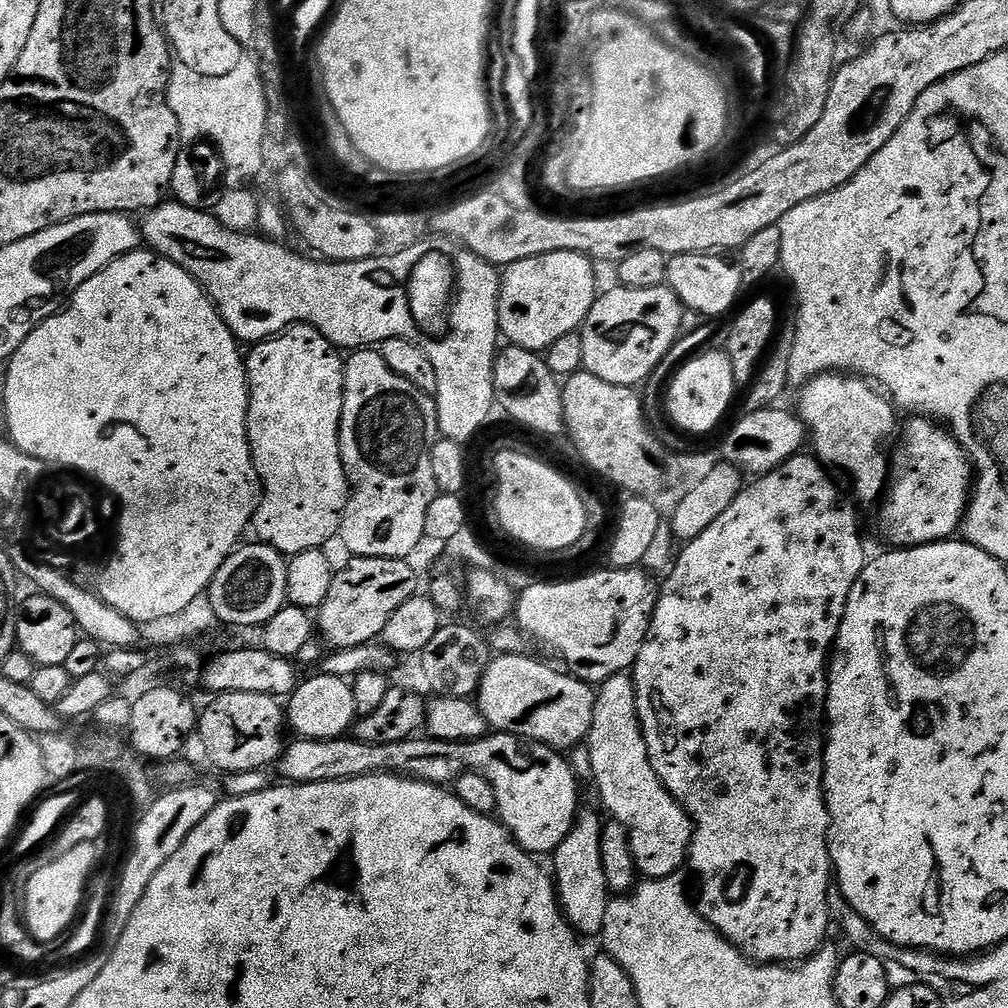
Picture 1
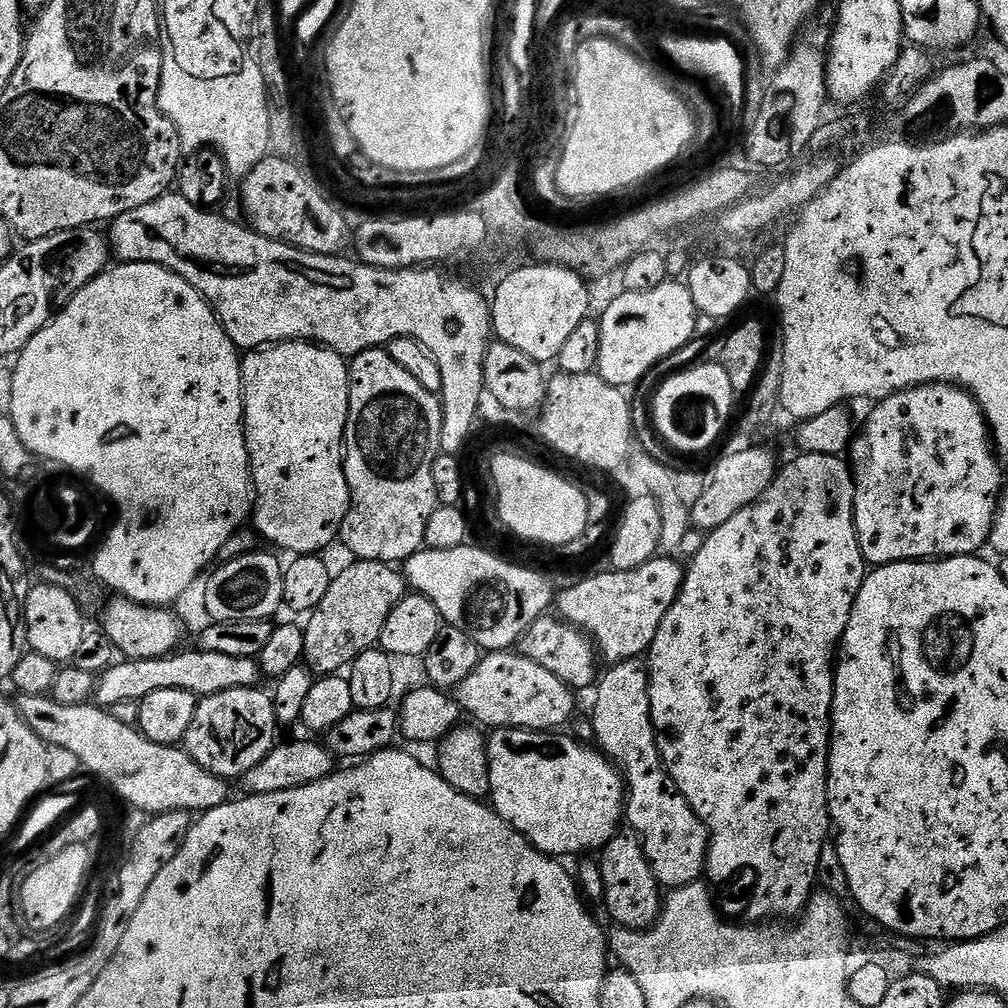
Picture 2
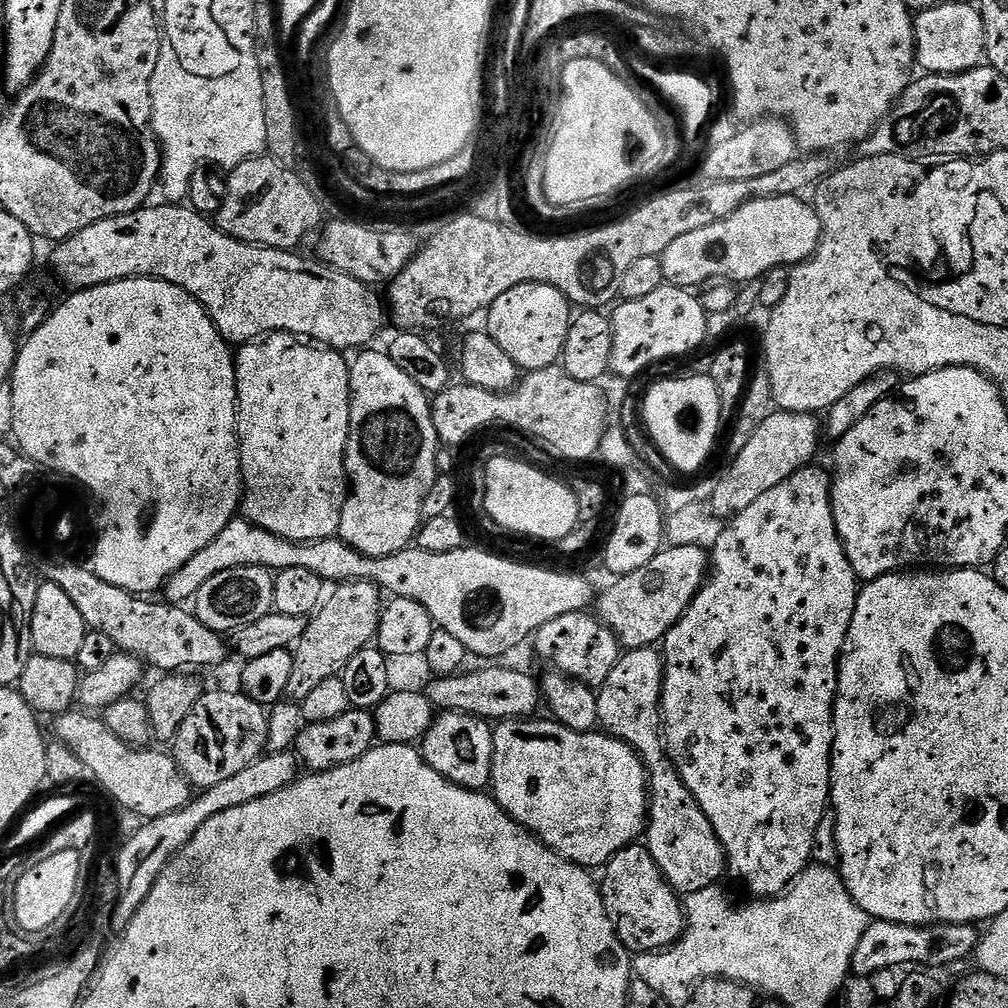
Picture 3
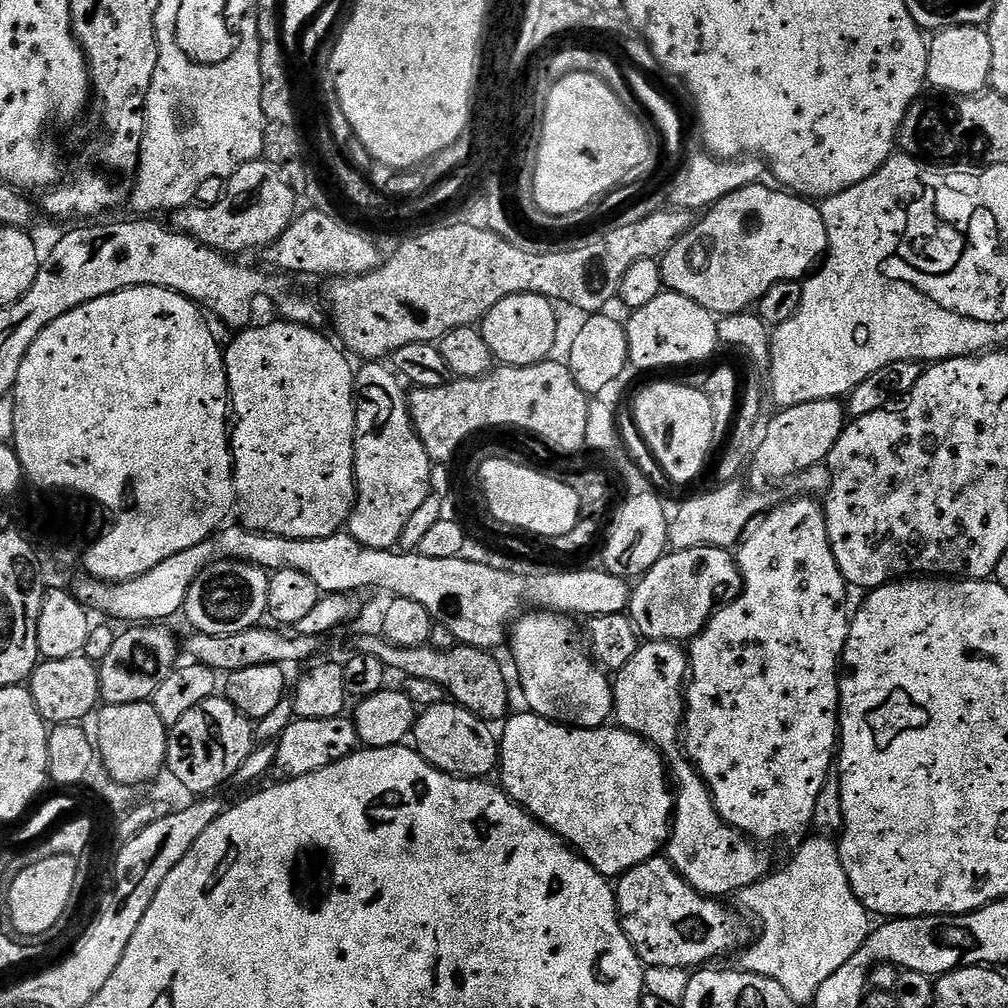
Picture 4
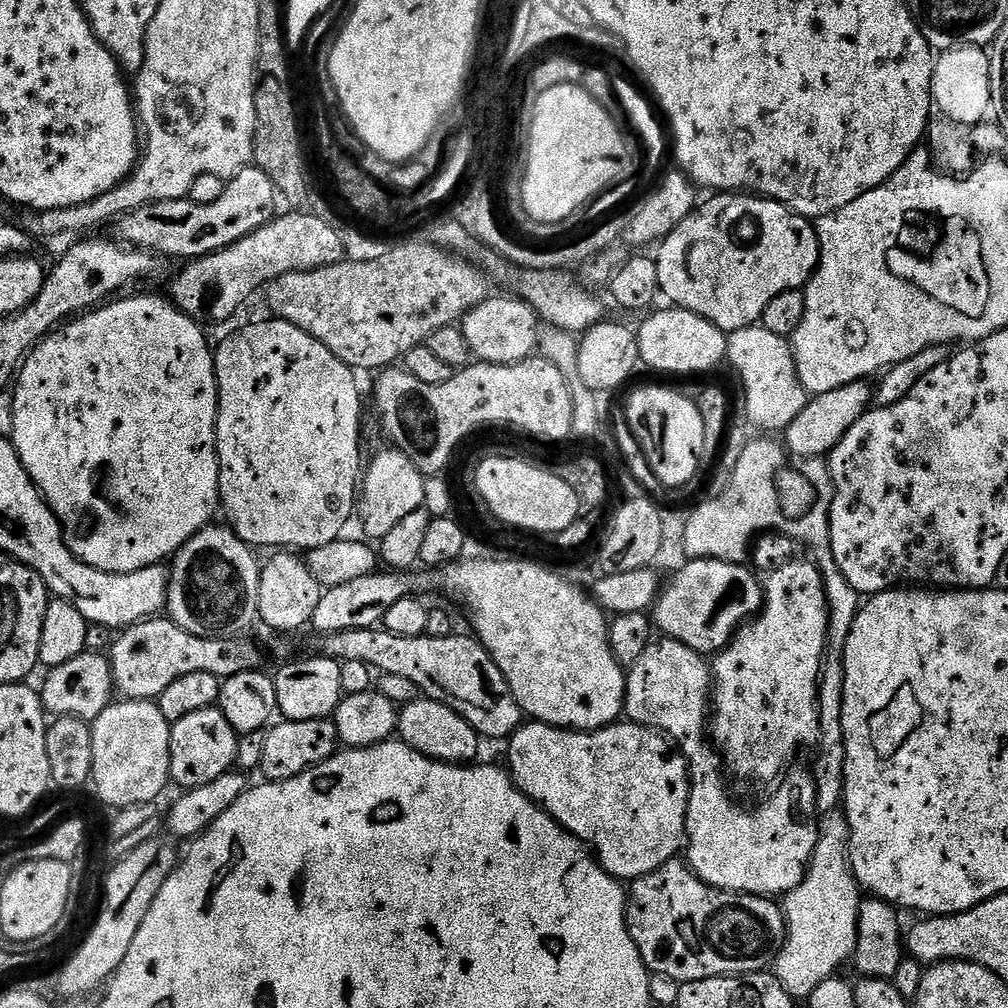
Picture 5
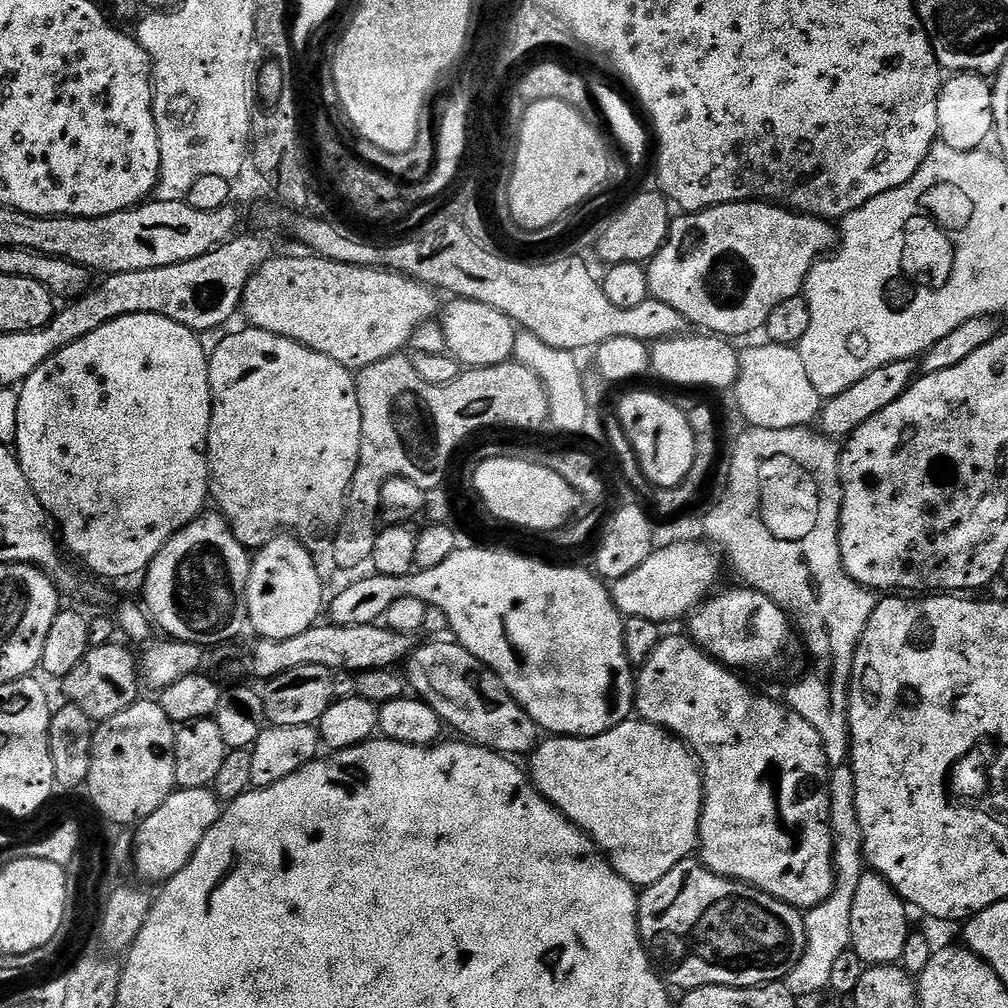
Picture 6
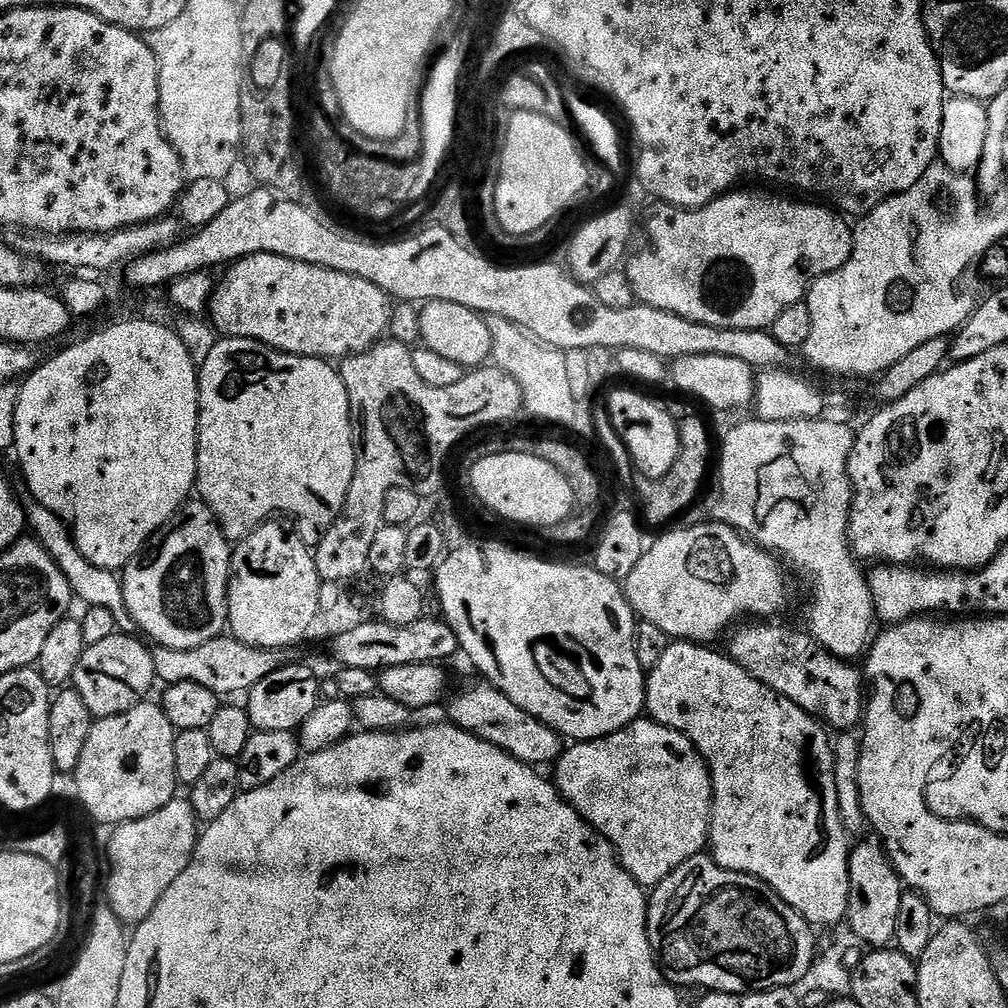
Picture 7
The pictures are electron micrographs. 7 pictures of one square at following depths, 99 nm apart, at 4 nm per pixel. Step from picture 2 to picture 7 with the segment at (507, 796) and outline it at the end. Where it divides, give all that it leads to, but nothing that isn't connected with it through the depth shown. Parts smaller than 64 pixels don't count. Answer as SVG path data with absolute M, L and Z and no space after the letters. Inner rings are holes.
M641 718L635 720L630 726L626 726L616 733L602 737L600 740L579 741L571 745L569 750L561 751L559 760L554 765L554 783L556 789L560 791L564 801L570 806L574 806L574 810L578 810L578 814L584 821L609 840L616 848L616 855L620 858L620 865L625 868L632 877L640 883L640 887L645 890L651 890L660 884L670 874L674 874L674 870L678 870L678 866L682 866L690 858L701 855L709 847L710 844L710 825L712 823L712 776L708 773L708 763L700 757L700 752L692 745L690 738L686 738L678 730L668 728L664 724L658 723L657 720L651 718Z

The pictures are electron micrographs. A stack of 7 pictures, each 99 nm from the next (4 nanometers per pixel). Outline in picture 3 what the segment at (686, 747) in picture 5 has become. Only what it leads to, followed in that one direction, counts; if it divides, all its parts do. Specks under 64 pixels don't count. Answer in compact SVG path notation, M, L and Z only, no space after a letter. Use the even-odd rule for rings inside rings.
M655 647L625 651L610 670L606 682L596 692L599 727L615 740L626 742L640 756L648 769L648 822L646 846L658 862L658 870L677 894L689 896L706 886L720 884L726 876L724 847L706 814L698 806L694 794L686 790L682 778L672 765L664 747L660 718L660 695L664 689L664 662Z

